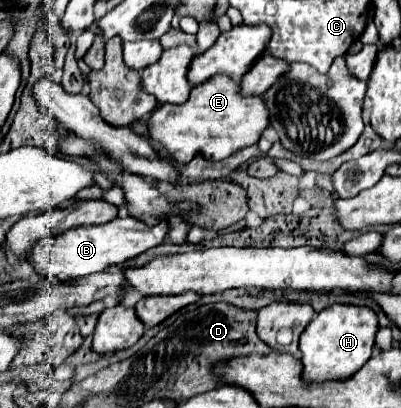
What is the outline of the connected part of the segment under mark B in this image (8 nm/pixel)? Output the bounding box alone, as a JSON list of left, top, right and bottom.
[29,217,169,281]

